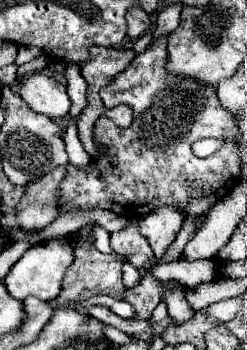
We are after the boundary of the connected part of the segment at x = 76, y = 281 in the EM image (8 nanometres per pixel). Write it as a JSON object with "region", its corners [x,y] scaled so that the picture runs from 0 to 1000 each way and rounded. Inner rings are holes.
{"region":[[[381,680],[340,686],[332,697],[308,697],[300,703],[300,731],[308,737],[300,737],[300,754],[291,754],[291,777],[259,800],[251,840],[227,857],[211,857],[202,869],[219,869],[219,874],[235,869],[235,880],[259,880],[291,857],[340,857],[340,851],[389,846],[389,840],[437,840],[437,846],[453,846],[470,857],[502,857],[502,834],[510,834],[510,817],[494,806],[494,760],[510,754],[502,731],[478,731],[470,720],[413,726],[381,703]]]}

